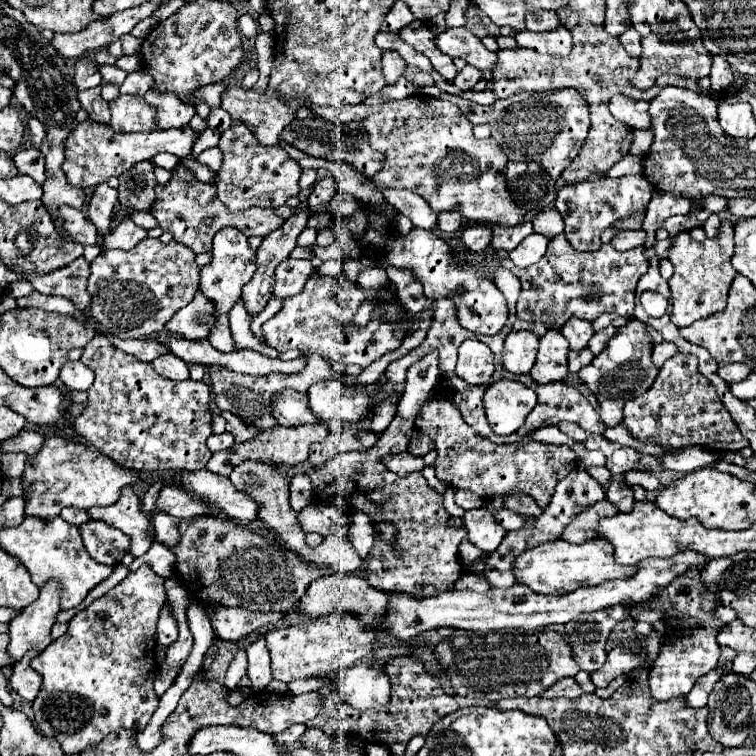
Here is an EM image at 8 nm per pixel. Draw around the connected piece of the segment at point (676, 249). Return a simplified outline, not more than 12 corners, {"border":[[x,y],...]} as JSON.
{"border":[[731,224],[677,234],[667,258],[677,328],[721,312],[737,276]]}

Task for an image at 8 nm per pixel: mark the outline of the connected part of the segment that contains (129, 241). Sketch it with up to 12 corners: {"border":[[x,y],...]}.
{"border":[[131,218],[119,222],[107,236],[105,248],[129,250],[147,236]]}

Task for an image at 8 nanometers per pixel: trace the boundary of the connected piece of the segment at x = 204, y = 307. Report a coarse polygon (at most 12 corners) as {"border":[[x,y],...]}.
{"border":[[201,292],[165,326],[185,340],[203,340],[213,302]]}

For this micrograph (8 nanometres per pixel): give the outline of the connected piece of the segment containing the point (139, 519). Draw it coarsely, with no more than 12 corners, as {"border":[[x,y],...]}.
{"border":[[133,488],[113,506],[91,508],[93,520],[125,532],[129,554],[143,556],[157,540]]}

